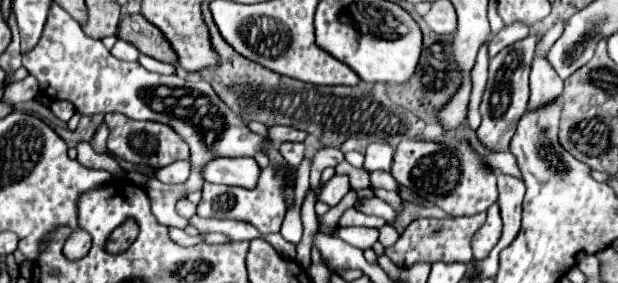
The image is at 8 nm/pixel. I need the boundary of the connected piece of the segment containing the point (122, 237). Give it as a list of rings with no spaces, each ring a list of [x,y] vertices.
[[[130,219],[130,221],[122,223],[118,229],[114,229],[114,233],[108,239],[106,249],[110,253],[122,253],[130,247],[130,243],[136,239],[136,235],[138,235],[138,225]]]

